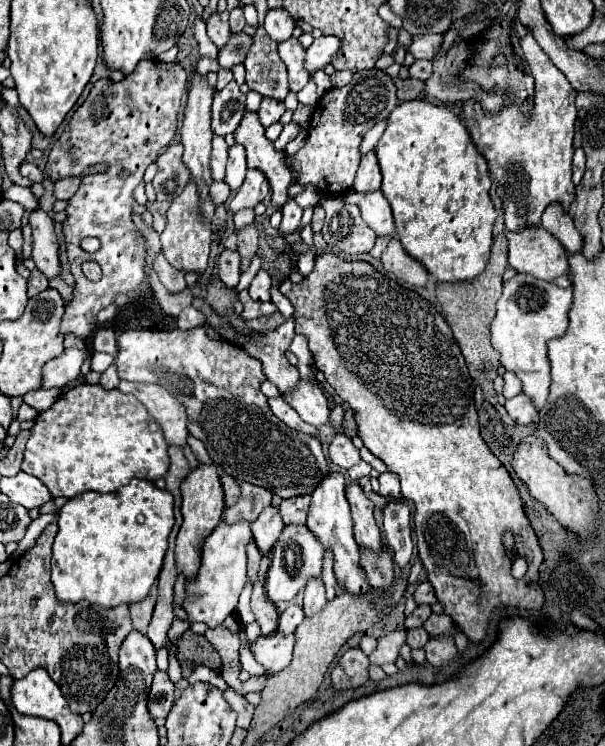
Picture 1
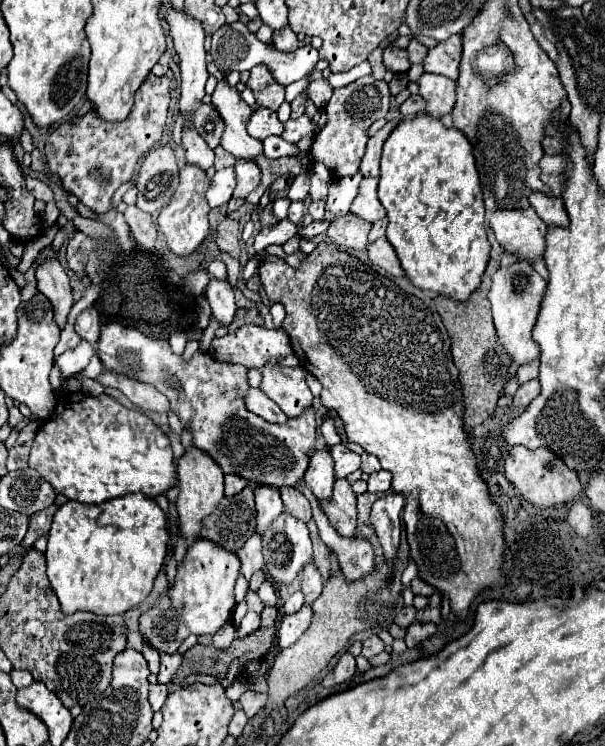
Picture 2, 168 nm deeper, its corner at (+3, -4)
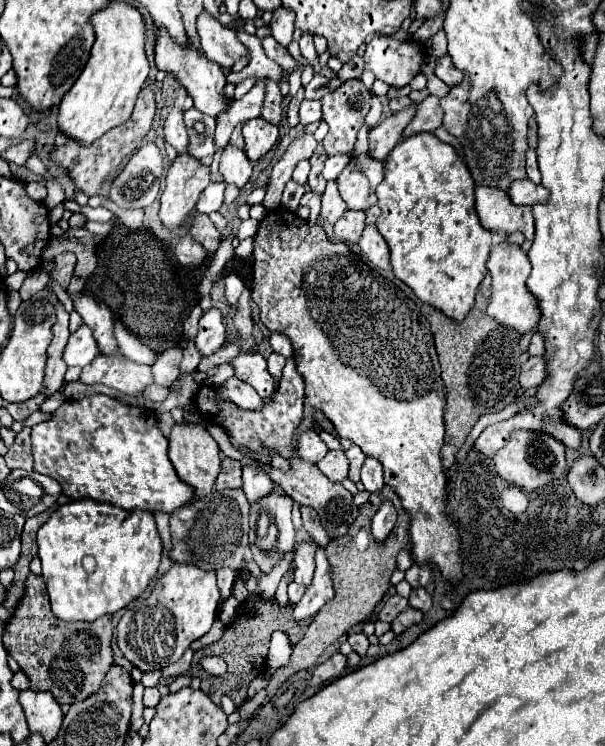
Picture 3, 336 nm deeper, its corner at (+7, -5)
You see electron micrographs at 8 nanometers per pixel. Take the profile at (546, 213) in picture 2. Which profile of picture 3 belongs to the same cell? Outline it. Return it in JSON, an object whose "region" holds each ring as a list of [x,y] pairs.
{"region":[[[519,179],[511,183],[509,197],[515,205],[533,205],[533,203],[543,203],[549,197],[549,191],[543,185],[531,183],[529,179]]]}

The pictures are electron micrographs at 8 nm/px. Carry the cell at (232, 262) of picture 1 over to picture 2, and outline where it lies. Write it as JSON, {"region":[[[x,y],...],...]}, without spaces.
{"region":[[[211,278],[209,286],[207,286],[207,300],[209,300],[209,304],[211,304],[213,316],[215,316],[221,324],[233,322],[235,312],[237,312],[237,306],[235,306],[233,286],[229,284],[229,280]]]}

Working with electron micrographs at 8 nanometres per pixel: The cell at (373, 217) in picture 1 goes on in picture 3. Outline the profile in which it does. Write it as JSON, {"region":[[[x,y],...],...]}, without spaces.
{"region":[[[361,153],[361,155],[353,155],[351,161],[347,163],[347,167],[341,171],[341,175],[335,179],[337,181],[337,187],[339,187],[339,193],[343,197],[343,201],[347,203],[349,209],[367,209],[371,205],[377,203],[377,197],[375,197],[375,189],[377,185],[383,181],[383,161],[379,159],[373,159],[369,153]]]}

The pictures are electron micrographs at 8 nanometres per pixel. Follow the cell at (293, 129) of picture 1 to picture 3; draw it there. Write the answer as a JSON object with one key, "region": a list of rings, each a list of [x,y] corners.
{"region":[[[303,99],[301,109],[299,109],[299,117],[301,123],[313,123],[313,121],[321,121],[321,103],[319,99]]]}

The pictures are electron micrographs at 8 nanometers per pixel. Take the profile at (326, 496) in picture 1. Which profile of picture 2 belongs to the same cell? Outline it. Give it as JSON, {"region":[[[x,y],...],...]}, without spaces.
{"region":[[[327,450],[311,454],[311,466],[305,472],[305,482],[315,494],[315,498],[319,500],[319,504],[331,498],[331,488],[335,484],[335,472],[333,472],[333,458]]]}

